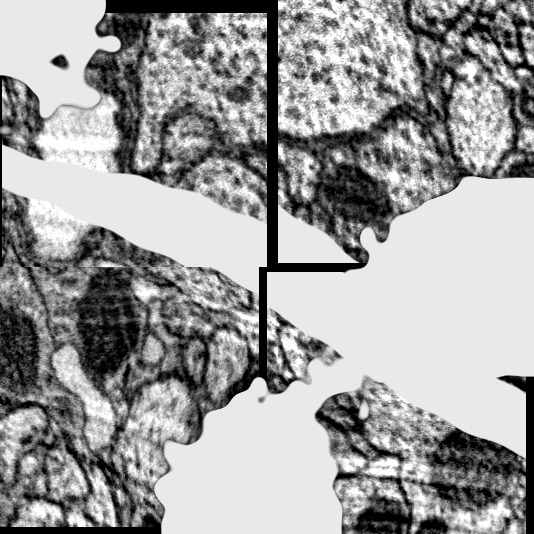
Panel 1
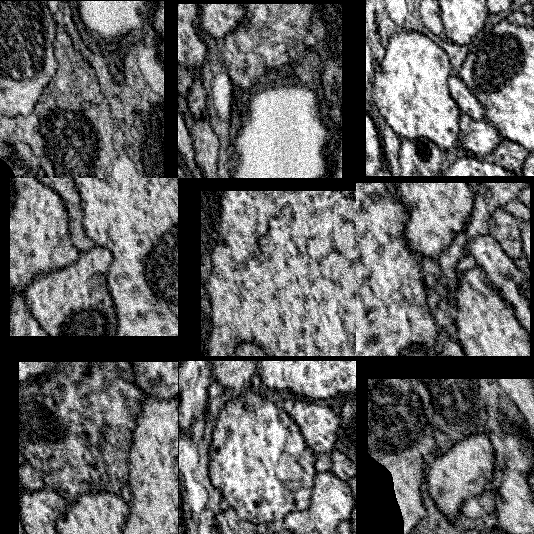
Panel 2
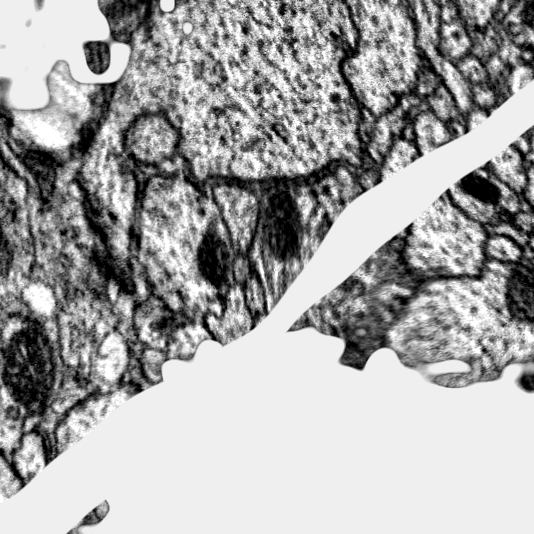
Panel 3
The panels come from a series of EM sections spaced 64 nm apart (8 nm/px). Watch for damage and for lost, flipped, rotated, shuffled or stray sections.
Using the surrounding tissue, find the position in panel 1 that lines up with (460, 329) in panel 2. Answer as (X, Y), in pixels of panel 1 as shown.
(449, 117)

